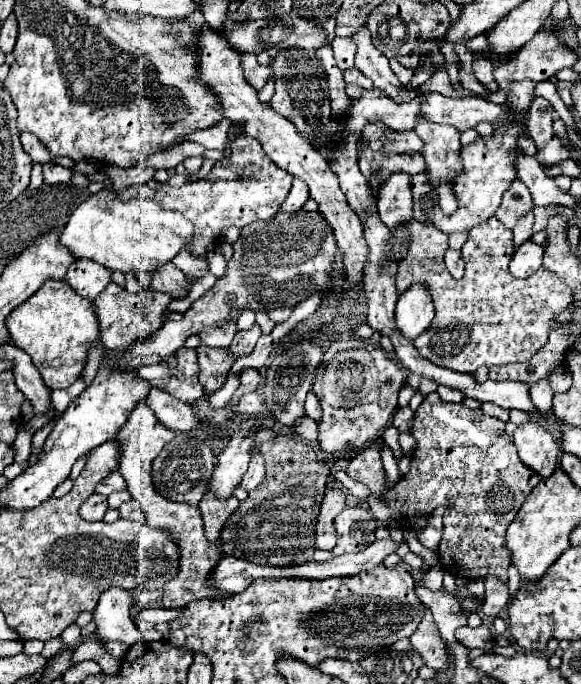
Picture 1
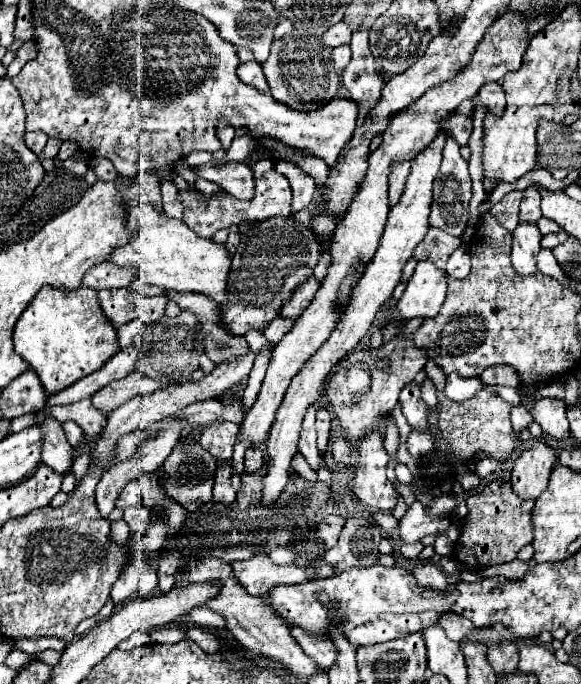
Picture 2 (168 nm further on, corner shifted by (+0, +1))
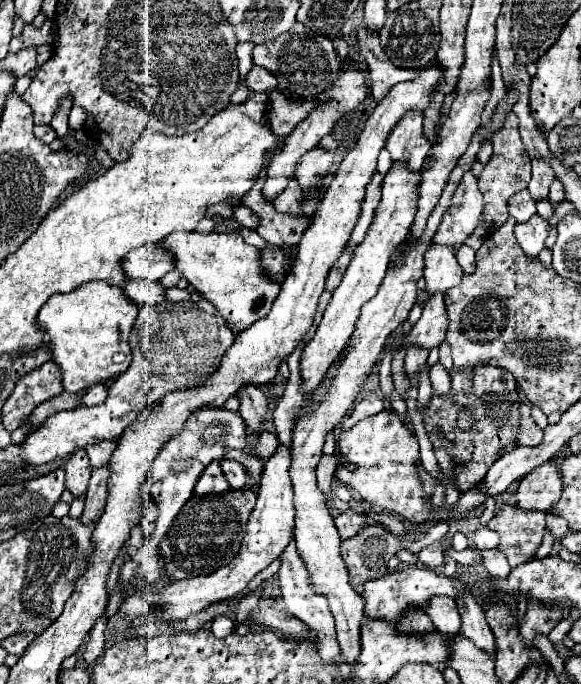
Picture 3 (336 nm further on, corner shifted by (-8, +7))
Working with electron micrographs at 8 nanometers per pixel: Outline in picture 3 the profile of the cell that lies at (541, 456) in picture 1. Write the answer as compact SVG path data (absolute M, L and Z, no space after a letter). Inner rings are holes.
M545 461L531 473L527 473L517 487L517 505L523 509L549 511L561 497L561 477L555 461Z

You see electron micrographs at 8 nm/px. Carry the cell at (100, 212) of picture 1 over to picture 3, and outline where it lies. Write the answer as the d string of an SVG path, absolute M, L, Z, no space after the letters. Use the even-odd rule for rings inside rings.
M177 231L157 243L167 249L175 259L175 269L189 281L189 285L203 293L207 301L215 305L221 317L233 329L247 329L259 317L267 315L275 297L279 295L279 283L273 283L261 273L259 249L247 245L239 233L185 233Z

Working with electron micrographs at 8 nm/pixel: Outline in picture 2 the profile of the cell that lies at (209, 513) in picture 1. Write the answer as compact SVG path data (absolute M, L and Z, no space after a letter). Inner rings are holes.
M219 465L215 473L215 485L213 485L213 499L223 505L231 505L235 501L235 489L231 487L231 475L233 467L231 465Z

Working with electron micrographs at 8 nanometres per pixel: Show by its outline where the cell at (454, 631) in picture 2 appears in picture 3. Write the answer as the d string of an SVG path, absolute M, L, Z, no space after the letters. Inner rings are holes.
M433 597L433 601L429 601L425 613L437 625L439 633L443 633L443 635L459 633L461 615L457 613L455 599L451 599L451 597Z

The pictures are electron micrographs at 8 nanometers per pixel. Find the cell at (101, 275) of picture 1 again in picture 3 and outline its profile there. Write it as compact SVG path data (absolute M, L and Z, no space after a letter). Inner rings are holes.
M151 243L129 251L121 261L121 269L129 279L159 281L165 273L169 273L175 267L173 267L173 257L169 257L165 249Z

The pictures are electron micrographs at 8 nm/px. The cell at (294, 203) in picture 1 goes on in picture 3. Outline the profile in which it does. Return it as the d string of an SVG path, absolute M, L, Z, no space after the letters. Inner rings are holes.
M313 149L301 157L301 165L297 165L297 181L305 193L317 187L329 173L333 163L333 153L323 149Z

